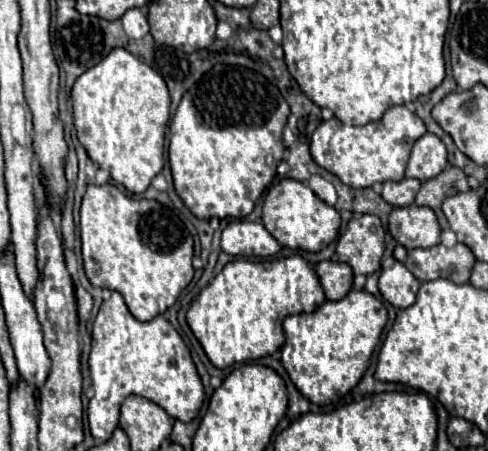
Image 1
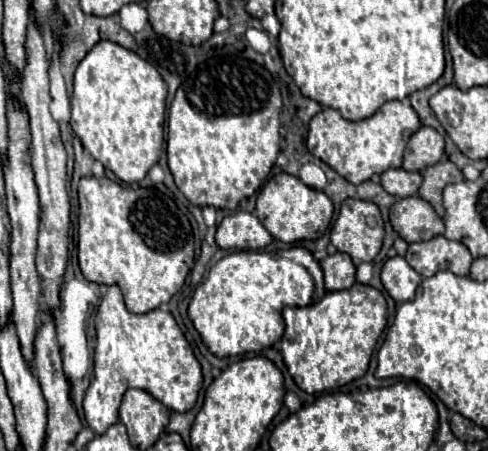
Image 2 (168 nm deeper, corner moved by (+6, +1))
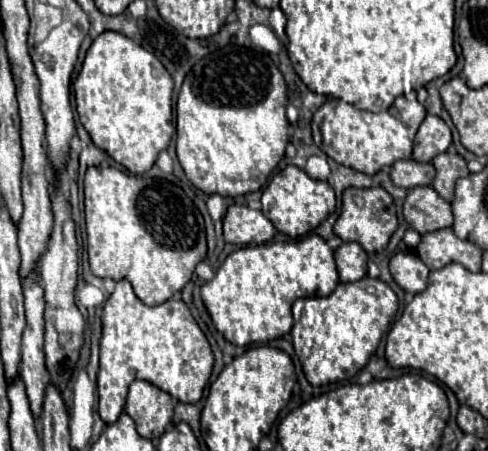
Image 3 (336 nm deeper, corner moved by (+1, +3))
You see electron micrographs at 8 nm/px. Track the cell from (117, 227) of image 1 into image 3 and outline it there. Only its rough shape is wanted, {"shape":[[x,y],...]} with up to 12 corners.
{"shape":[[112,166],[84,178],[94,276],[156,306],[206,256],[180,186]]}

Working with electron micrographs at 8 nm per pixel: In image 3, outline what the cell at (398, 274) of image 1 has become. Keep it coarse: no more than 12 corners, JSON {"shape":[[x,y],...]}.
{"shape":[[398,252],[390,272],[400,288],[418,294],[430,270],[414,252]]}

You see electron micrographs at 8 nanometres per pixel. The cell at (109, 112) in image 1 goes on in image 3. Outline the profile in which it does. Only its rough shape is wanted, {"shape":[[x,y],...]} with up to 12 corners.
{"shape":[[108,30],[74,80],[94,144],[130,174],[172,134],[174,80]]}

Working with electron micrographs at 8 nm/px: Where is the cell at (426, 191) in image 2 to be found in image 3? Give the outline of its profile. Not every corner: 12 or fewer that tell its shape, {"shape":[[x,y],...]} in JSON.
{"shape":[[442,152],[434,160],[434,190],[448,202],[468,166],[460,154]]}

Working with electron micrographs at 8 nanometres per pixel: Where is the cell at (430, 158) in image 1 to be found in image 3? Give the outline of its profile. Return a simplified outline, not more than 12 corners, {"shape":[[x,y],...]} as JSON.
{"shape":[[428,114],[414,138],[412,158],[432,162],[448,150],[452,132]]}

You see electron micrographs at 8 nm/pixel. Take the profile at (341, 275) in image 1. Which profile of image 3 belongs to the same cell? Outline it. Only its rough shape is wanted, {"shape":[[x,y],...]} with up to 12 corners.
{"shape":[[358,242],[336,250],[340,282],[356,282],[368,274],[368,254]]}

